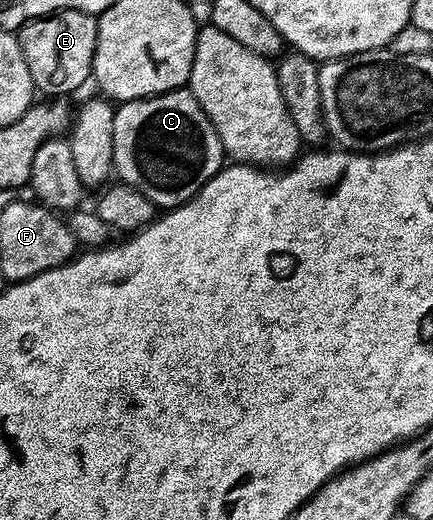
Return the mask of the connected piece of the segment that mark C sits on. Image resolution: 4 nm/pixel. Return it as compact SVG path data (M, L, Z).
M189 89L166 91L163 95L151 95L147 99L128 99L120 102L115 107L115 120L113 121L113 161L115 162L114 174L122 182L126 183L128 187L136 187L141 193L145 193L145 197L149 197L149 201L153 201L156 208L159 209L179 207L185 201L189 201L225 166L225 156L221 141L217 137L217 133L213 129L209 117L201 109L197 97L193 97L193 93Z

